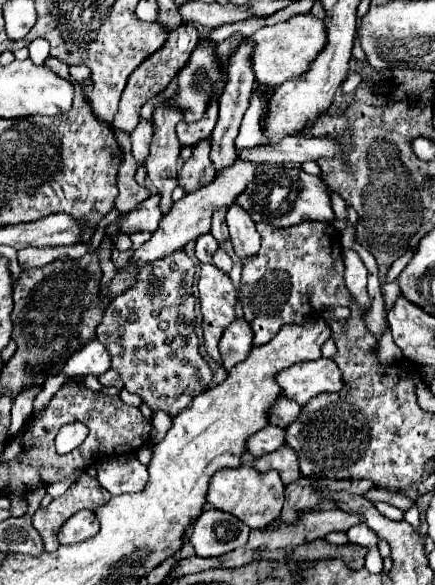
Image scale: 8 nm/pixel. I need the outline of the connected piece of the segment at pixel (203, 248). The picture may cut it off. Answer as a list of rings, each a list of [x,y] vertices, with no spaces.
[[[207,233],[207,235],[201,235],[199,239],[197,239],[197,259],[199,261],[205,261],[205,263],[209,263],[211,261],[211,255],[215,253],[215,249],[217,249],[219,245],[217,245],[217,241],[213,239],[213,235],[211,233]]]

